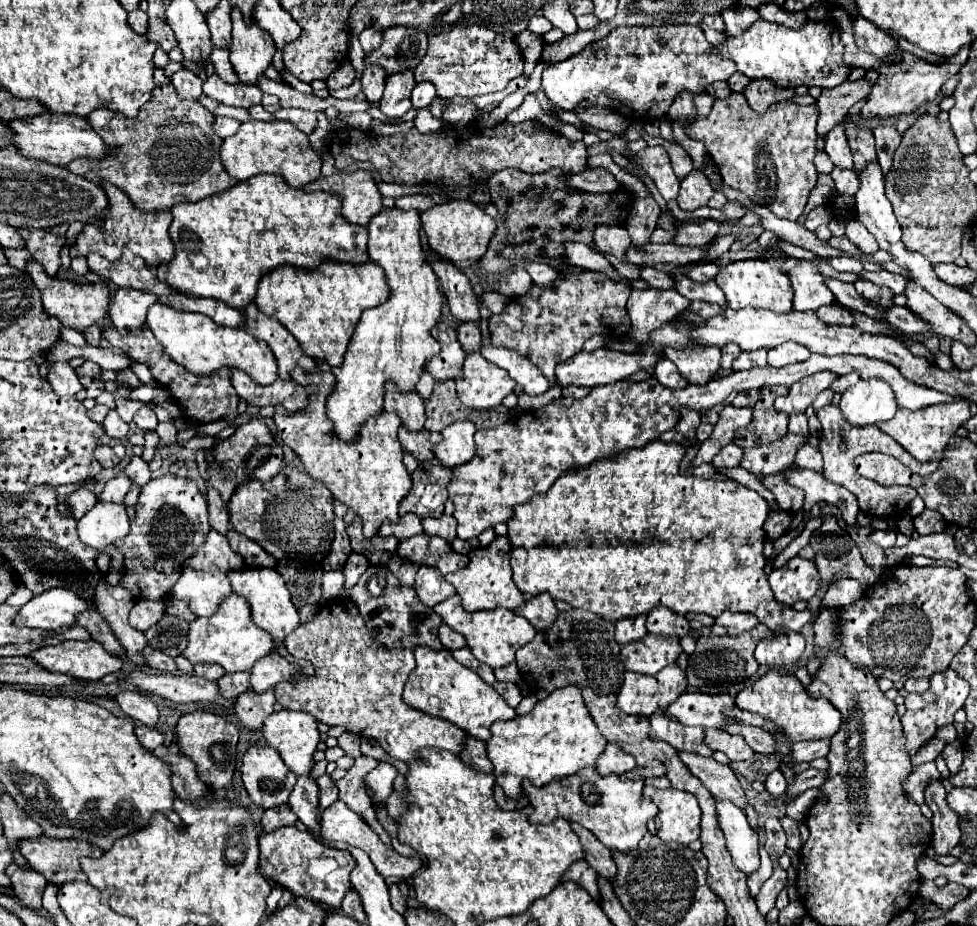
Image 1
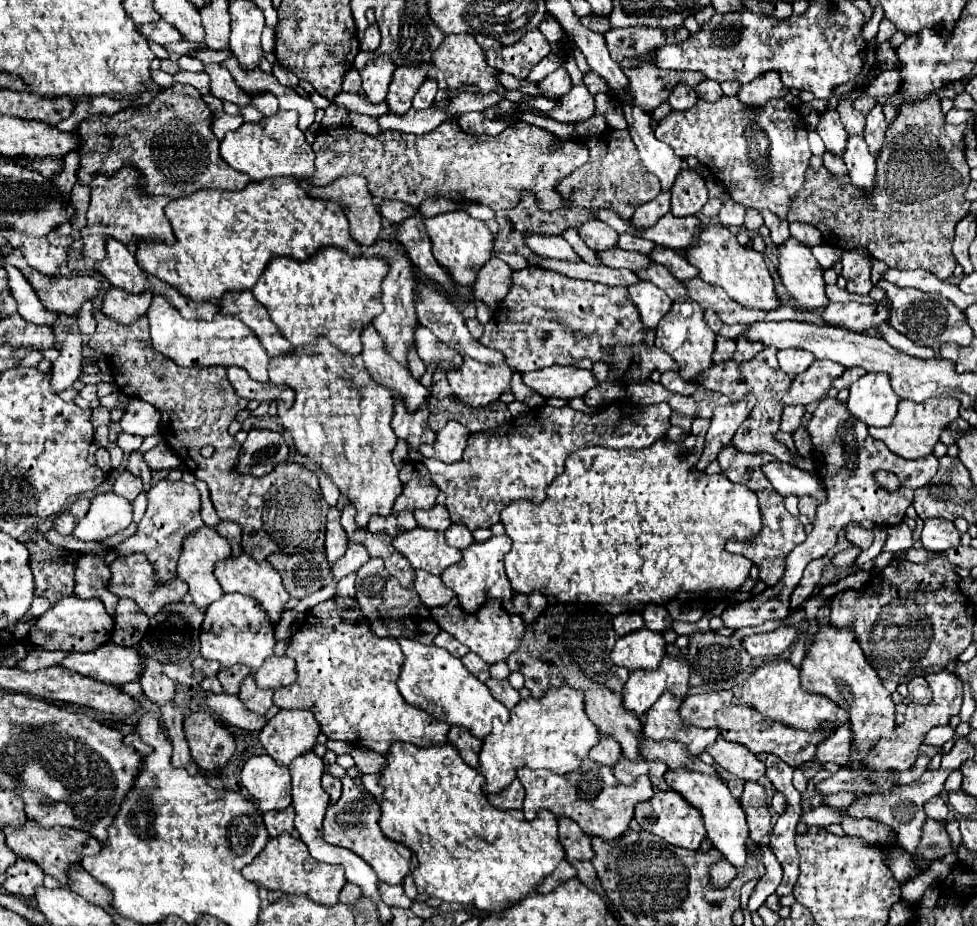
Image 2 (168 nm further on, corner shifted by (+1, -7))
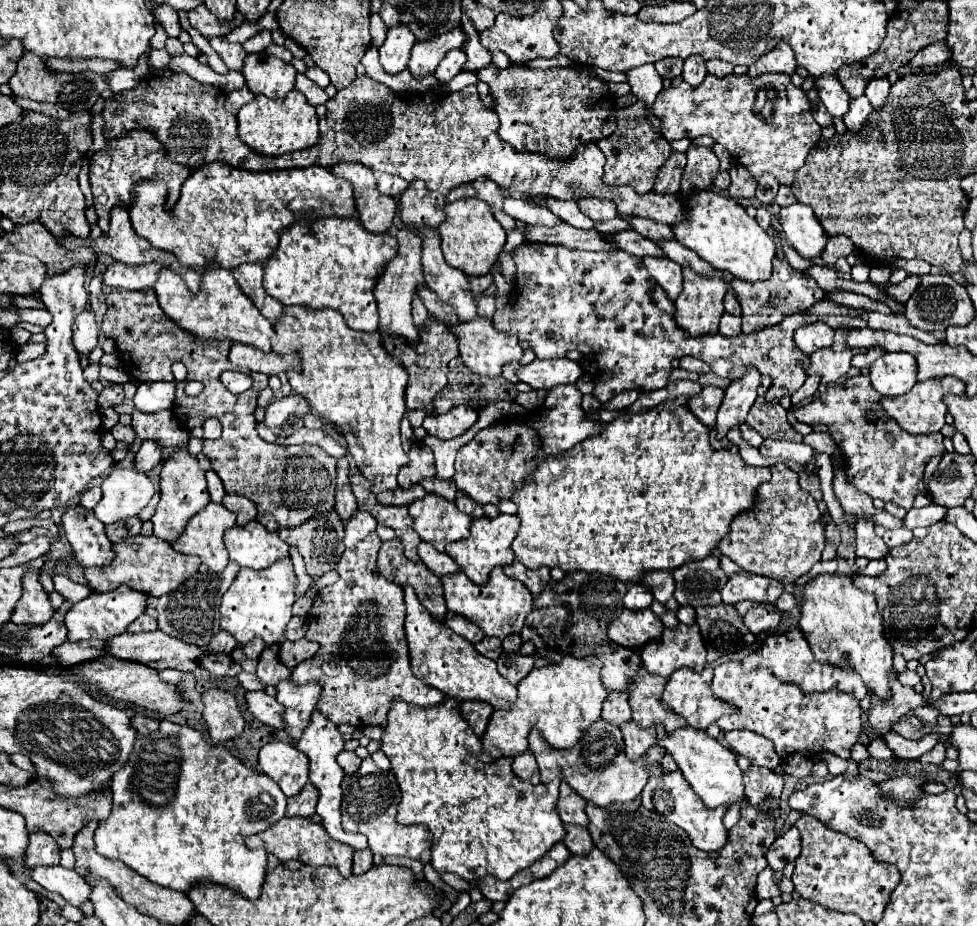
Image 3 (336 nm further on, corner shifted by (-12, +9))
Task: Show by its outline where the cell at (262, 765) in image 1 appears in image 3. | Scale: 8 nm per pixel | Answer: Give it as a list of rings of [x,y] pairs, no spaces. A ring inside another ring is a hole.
[[[272,742],[262,746],[258,762],[262,772],[278,782],[286,796],[298,794],[308,782],[308,760],[290,742]]]

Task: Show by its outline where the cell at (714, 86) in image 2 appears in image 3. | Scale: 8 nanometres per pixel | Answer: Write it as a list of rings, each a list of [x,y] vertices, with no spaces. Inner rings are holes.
[[[708,60],[706,68],[708,68],[708,74],[712,74],[716,78],[724,78],[724,76],[732,74],[732,66],[722,62],[722,60]]]

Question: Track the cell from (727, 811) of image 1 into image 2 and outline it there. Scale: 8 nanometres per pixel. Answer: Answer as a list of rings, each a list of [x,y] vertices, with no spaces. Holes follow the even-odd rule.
[[[677,768],[677,770],[667,770],[665,772],[665,782],[669,784],[669,788],[673,788],[677,794],[681,794],[703,818],[705,830],[707,830],[707,838],[713,842],[713,846],[733,864],[733,866],[743,866],[747,860],[747,838],[749,838],[749,828],[747,828],[747,820],[745,814],[739,806],[739,802],[731,796],[727,784],[717,778],[717,776],[709,776],[709,774],[701,774],[701,772],[693,772],[689,768]]]

